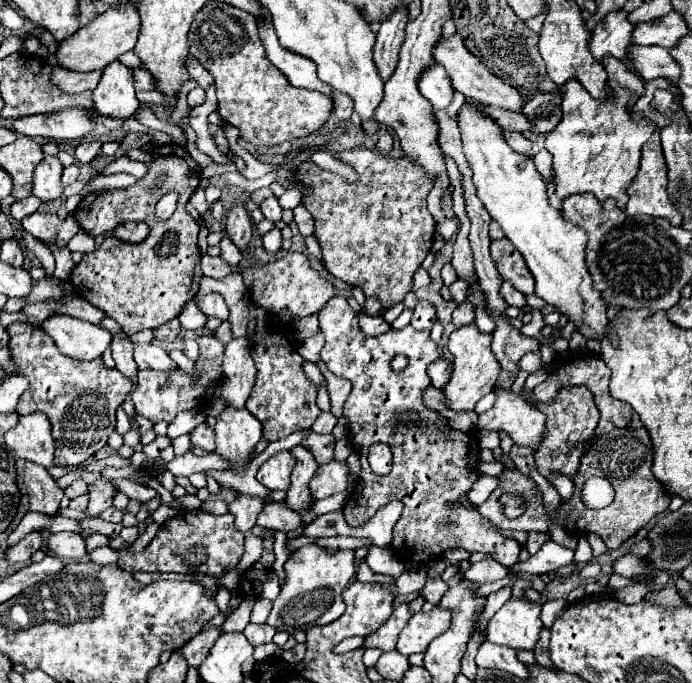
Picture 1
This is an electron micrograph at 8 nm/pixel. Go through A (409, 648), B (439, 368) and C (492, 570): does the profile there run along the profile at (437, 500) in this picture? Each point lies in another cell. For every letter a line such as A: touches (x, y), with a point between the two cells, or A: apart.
A: apart
B: touches (426, 369)
C: touches (500, 563)

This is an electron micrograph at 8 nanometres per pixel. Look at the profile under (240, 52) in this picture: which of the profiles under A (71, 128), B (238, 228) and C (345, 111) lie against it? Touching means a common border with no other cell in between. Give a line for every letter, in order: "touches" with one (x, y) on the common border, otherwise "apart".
A: apart
B: apart
C: touches (332, 104)

